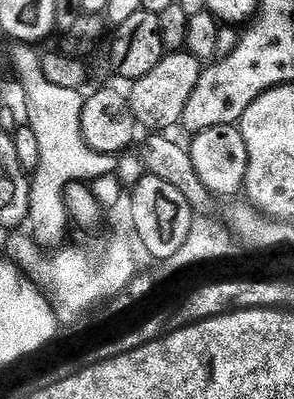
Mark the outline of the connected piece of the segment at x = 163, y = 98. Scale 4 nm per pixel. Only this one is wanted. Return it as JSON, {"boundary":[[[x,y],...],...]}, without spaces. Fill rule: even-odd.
{"boundary":[[[190,51],[165,53],[146,76],[134,80],[128,88],[131,113],[138,124],[149,133],[165,133],[170,130],[168,127],[176,128],[183,117],[183,109],[187,109],[187,101],[191,101],[191,93],[195,93],[195,85],[199,85],[202,70],[202,60],[196,59]]]}

